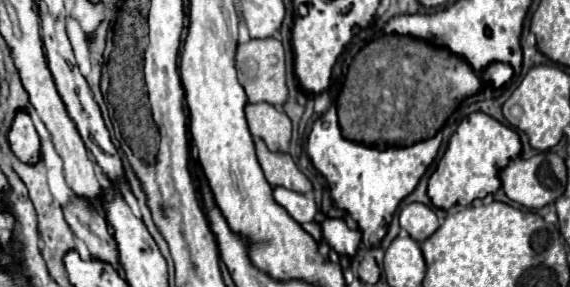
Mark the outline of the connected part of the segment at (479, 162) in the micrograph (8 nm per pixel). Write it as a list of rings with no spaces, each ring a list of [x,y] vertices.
[[[473,112],[461,120],[455,134],[449,140],[449,146],[437,164],[437,170],[429,178],[429,198],[441,208],[449,210],[455,204],[471,204],[473,200],[483,200],[487,194],[493,194],[499,186],[499,172],[521,152],[519,134],[491,118],[483,112]]]

